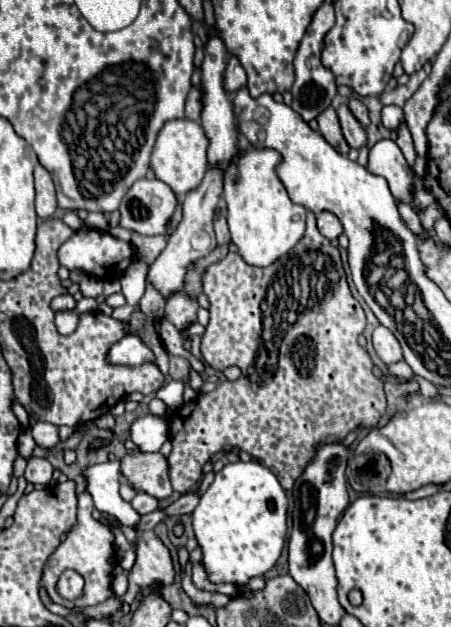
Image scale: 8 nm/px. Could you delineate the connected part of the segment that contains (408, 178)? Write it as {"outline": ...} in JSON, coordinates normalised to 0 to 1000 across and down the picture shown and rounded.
{"outline":[[[845,222],[818,238],[818,263],[814,270],[827,279],[845,279],[858,285],[867,308],[876,317],[898,321],[916,330],[942,333],[965,324],[960,311],[951,311],[933,289],[916,289],[911,270],[871,222]]]}

